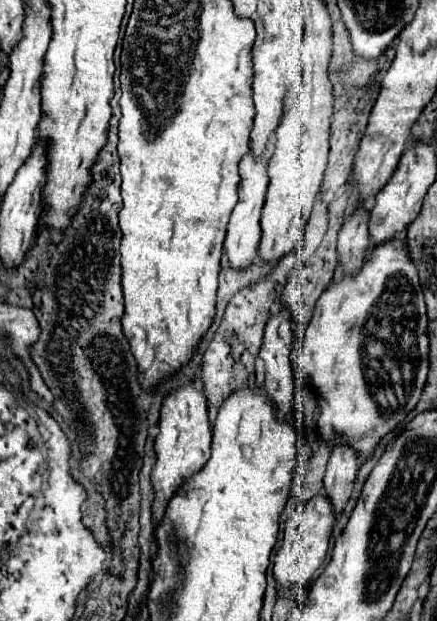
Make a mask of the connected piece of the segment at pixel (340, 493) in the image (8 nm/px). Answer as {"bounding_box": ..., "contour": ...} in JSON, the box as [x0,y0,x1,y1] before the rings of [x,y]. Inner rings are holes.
{"bounding_box":[324,444,358,518],"contour":[[[338,444],[338,448],[332,448],[326,476],[324,476],[324,494],[332,504],[334,518],[338,518],[344,512],[346,502],[350,500],[356,472],[358,472],[358,456],[350,452],[344,444]]]}

